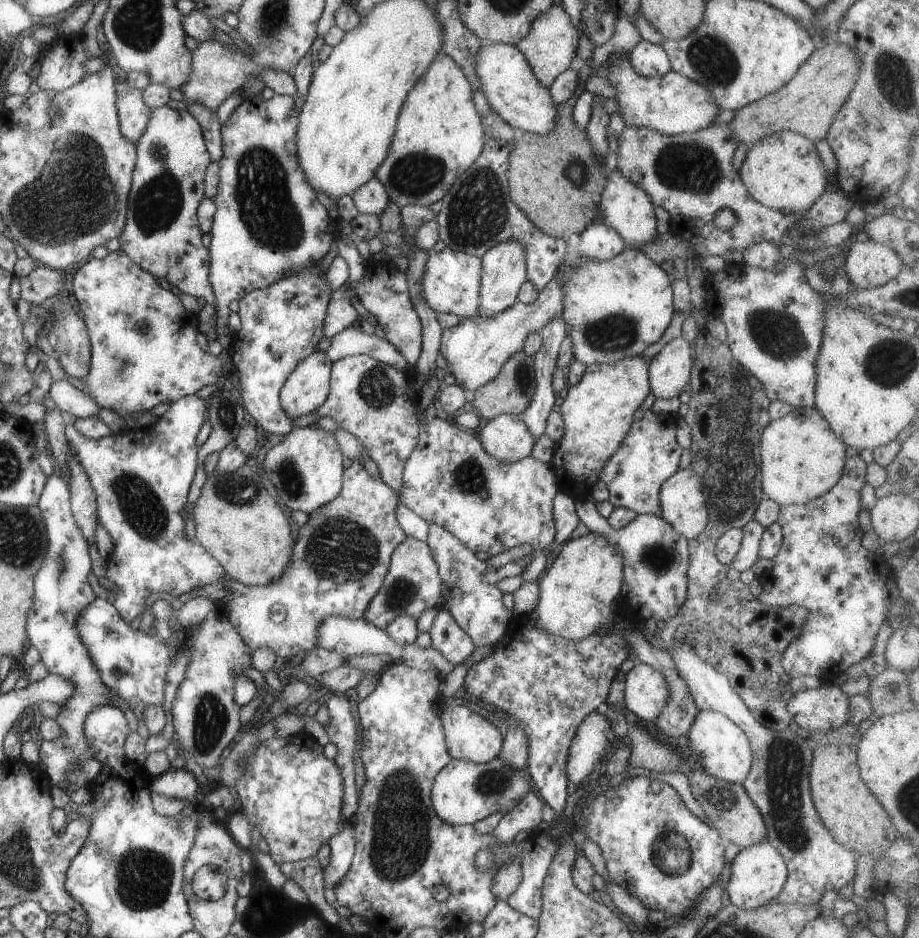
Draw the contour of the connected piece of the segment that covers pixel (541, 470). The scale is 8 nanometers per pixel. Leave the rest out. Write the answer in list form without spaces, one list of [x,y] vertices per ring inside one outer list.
[[[425,414],[420,416],[418,443],[412,451],[412,454],[410,454],[410,458],[406,460],[402,482],[402,490],[400,490],[399,494],[400,504],[404,504],[406,508],[410,508],[410,510],[416,512],[416,514],[424,518],[429,525],[434,522],[438,524],[438,526],[448,530],[450,534],[458,538],[458,540],[462,542],[468,550],[472,550],[472,552],[486,552],[486,554],[490,554],[491,557],[500,554],[500,552],[504,550],[521,546],[526,542],[531,544],[536,552],[542,552],[554,542],[555,524],[553,517],[553,500],[556,494],[558,494],[559,488],[556,475],[554,474],[554,470],[552,470],[552,464],[544,464],[544,462],[540,462],[540,460],[534,460],[531,456],[523,458],[518,462],[500,462],[496,460],[496,458],[491,457],[490,454],[484,450],[484,446],[480,444],[478,437],[468,434],[468,431],[458,427],[452,419],[447,417],[438,416],[434,420],[427,421]]]

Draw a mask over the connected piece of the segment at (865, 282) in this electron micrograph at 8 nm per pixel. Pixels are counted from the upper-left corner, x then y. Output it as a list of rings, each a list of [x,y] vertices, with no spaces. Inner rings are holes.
[[[870,238],[864,242],[857,241],[848,250],[847,259],[842,266],[851,284],[860,289],[873,289],[889,283],[903,269],[900,255],[894,249]]]

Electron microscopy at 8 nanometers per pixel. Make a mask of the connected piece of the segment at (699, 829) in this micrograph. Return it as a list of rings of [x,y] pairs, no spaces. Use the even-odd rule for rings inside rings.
[[[637,776],[631,778],[625,778],[622,784],[611,787],[610,790],[602,792],[600,796],[596,796],[590,799],[588,806],[584,812],[584,822],[586,822],[586,834],[587,838],[596,842],[602,850],[602,856],[606,861],[606,868],[608,870],[608,876],[610,882],[622,886],[632,896],[636,896],[648,910],[660,910],[666,914],[666,916],[684,915],[684,913],[696,902],[696,899],[702,894],[712,882],[716,882],[718,878],[721,878],[720,872],[722,868],[726,866],[724,859],[724,845],[722,845],[722,834],[716,829],[713,829],[708,824],[704,823],[698,816],[694,815],[684,804],[678,792],[665,781],[654,780],[648,778],[648,776]]]

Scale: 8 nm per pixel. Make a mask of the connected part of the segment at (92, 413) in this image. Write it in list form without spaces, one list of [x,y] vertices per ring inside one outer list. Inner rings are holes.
[[[68,379],[53,381],[49,394],[61,412],[70,412],[70,414],[82,418],[98,417],[101,409],[98,402],[88,393],[75,388]]]

